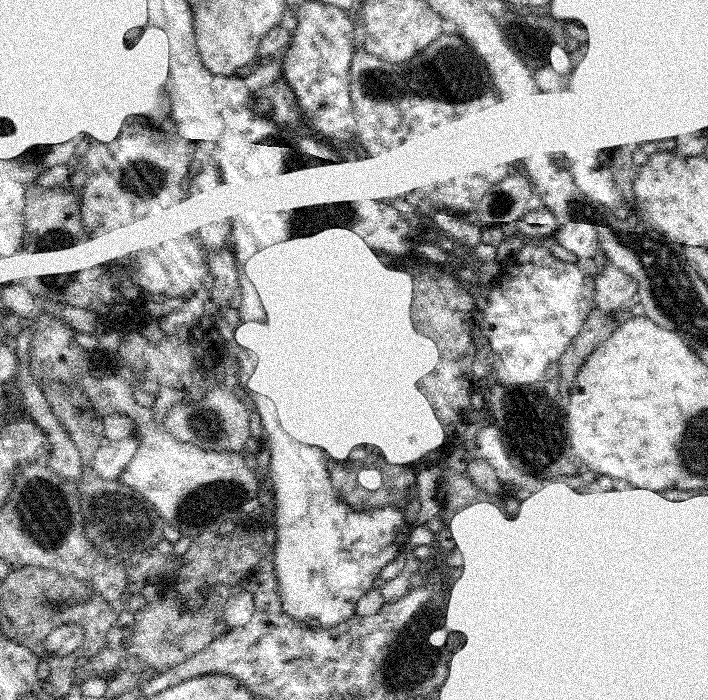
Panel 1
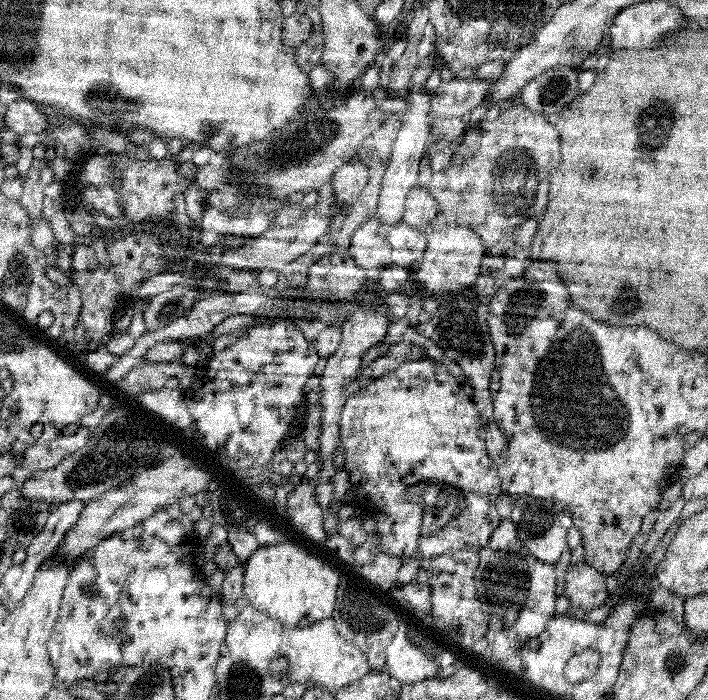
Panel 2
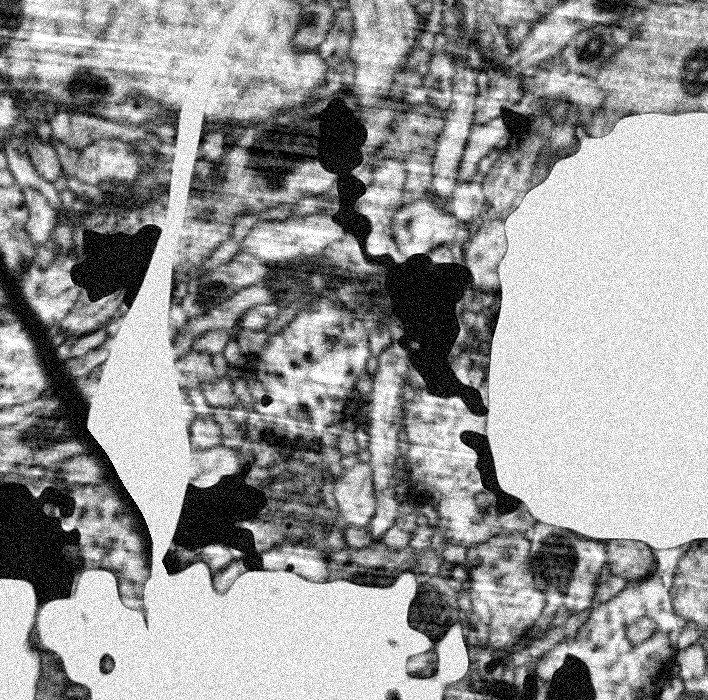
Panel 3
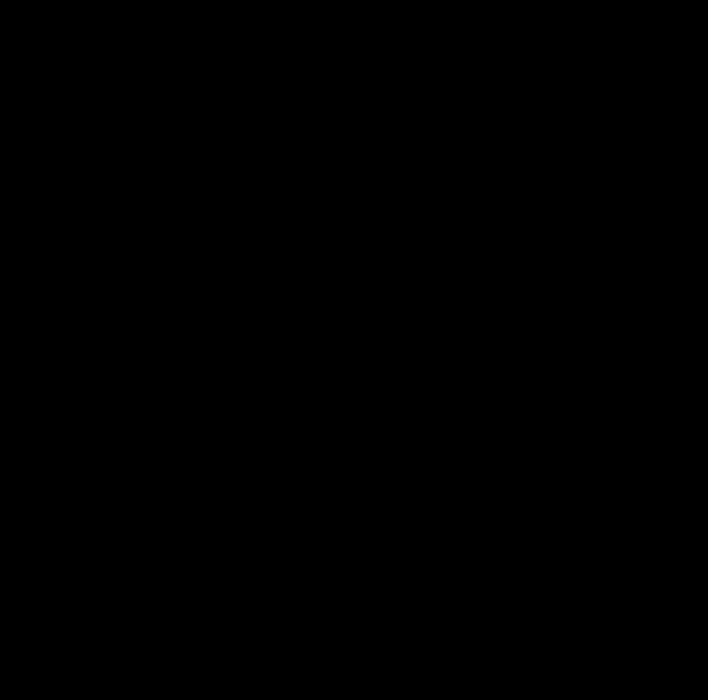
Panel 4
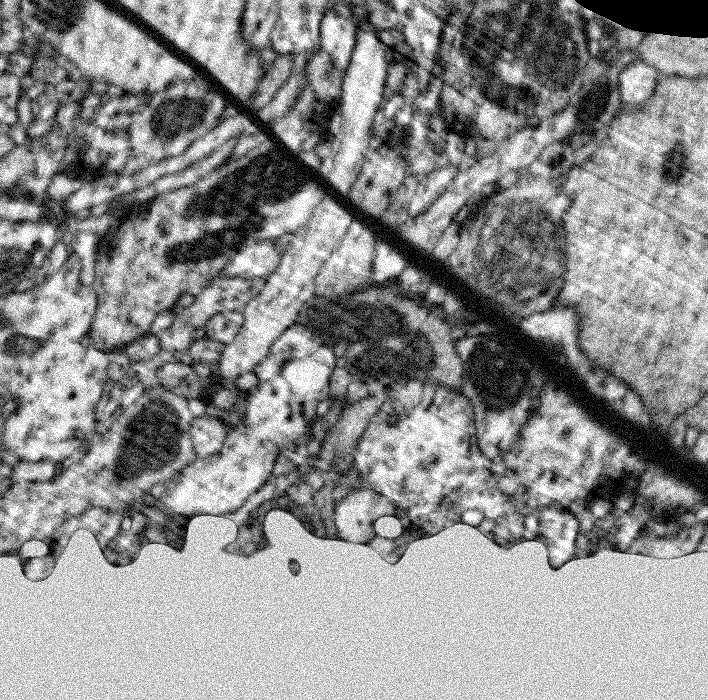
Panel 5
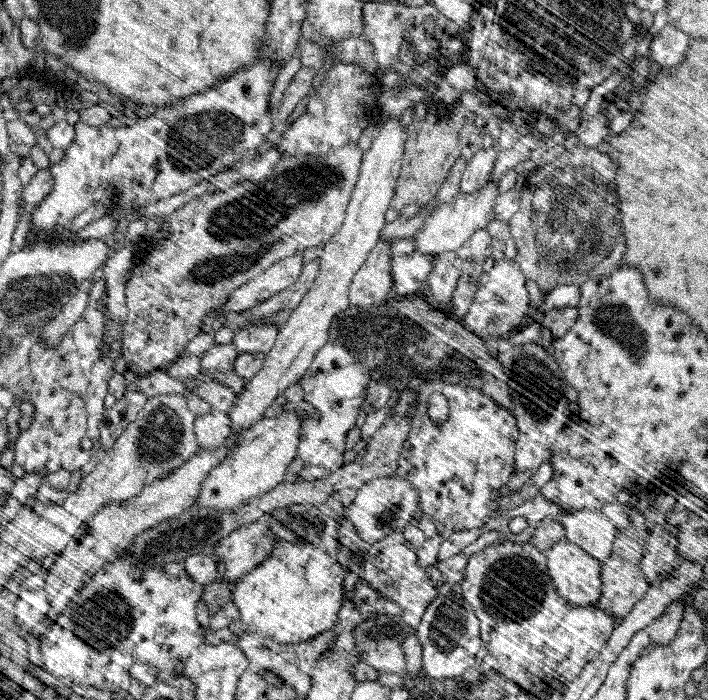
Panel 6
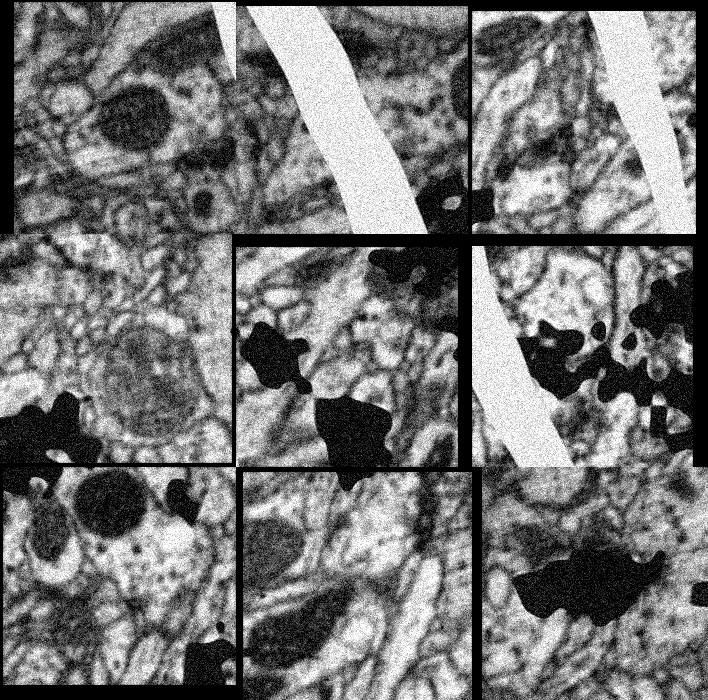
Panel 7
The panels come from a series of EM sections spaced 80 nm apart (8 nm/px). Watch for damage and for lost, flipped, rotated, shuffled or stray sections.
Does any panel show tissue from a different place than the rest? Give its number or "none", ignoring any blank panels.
1

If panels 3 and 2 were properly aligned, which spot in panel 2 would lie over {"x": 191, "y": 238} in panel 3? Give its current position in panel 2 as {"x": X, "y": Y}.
{"x": 166, "y": 251}

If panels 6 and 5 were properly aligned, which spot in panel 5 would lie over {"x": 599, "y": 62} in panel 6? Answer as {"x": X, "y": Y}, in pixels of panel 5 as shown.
{"x": 556, "y": 93}

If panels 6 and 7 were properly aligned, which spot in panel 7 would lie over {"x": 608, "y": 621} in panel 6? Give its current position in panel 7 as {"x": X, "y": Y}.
{"x": 203, "y": 534}

